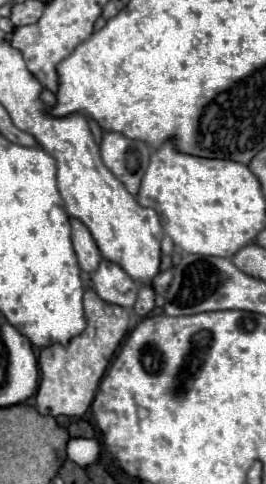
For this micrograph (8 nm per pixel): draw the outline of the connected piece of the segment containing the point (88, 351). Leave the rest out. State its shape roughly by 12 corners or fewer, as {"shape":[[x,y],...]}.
{"shape":[[85,289],[87,327],[39,353],[41,415],[83,415],[129,315]]}

